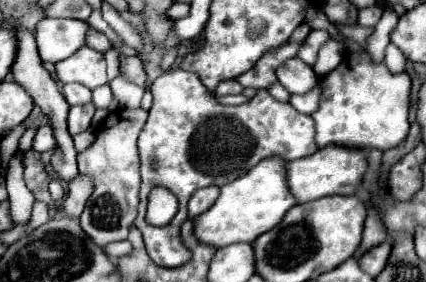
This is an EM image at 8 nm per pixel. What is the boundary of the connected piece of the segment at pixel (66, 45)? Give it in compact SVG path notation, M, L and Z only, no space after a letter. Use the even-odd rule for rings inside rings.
M42 19L36 25L38 55L46 63L58 63L84 45L88 23L76 19Z

